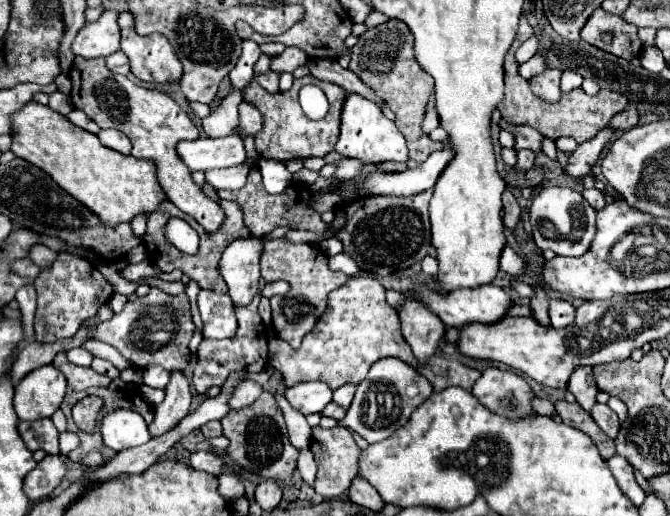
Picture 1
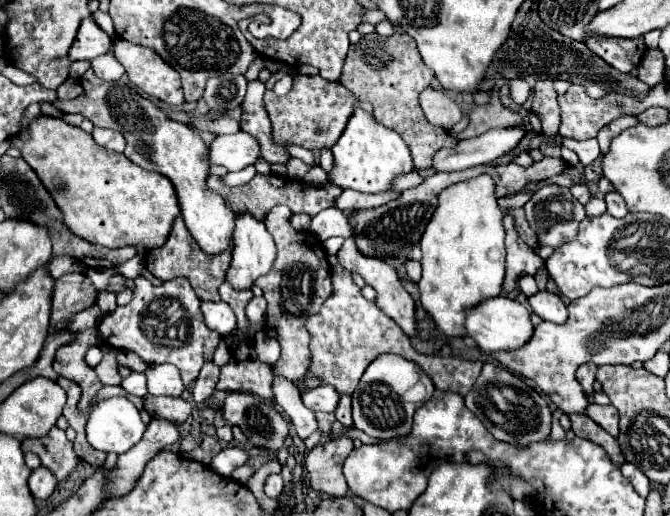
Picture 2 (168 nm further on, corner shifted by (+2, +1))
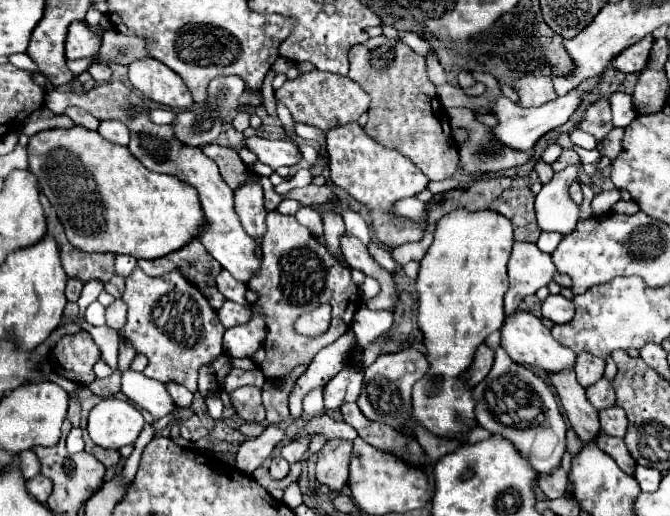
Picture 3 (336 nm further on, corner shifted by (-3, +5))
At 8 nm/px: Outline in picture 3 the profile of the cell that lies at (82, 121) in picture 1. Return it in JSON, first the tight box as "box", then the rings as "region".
{"box":[65,106,99,130],"region":[[[71,106],[71,108],[67,108],[67,112],[65,112],[65,114],[67,114],[75,124],[85,126],[87,130],[97,130],[97,128],[99,128],[99,120],[97,120],[93,114],[89,114],[89,112],[81,110],[81,108]]]}

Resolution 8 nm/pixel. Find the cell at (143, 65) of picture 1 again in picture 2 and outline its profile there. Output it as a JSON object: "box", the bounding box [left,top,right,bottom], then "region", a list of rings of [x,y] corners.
{"box":[114,38,184,106],"region":[[[116,38],[114,56],[126,68],[130,82],[134,82],[146,94],[174,106],[184,102],[178,72],[170,68],[170,64],[166,64],[156,50]]]}

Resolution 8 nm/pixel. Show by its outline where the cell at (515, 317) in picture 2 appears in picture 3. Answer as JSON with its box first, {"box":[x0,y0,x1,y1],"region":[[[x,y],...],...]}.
{"box":[501,312,575,374],"region":[[[515,312],[515,316],[509,316],[501,328],[501,342],[507,350],[507,354],[517,362],[517,364],[529,364],[531,368],[557,374],[563,370],[575,368],[575,352],[567,346],[561,346],[549,332],[549,328],[543,326],[543,322],[533,316],[531,312]]]}

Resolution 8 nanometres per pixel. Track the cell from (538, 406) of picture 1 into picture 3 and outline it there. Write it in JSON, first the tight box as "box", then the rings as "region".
{"box":[566,429,583,456],"region":[[[568,429],[566,433],[566,446],[571,455],[574,456],[583,446],[580,438],[573,429]]]}

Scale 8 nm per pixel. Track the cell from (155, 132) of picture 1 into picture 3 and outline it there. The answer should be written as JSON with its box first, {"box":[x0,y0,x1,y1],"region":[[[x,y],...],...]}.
{"box":[45,82,261,284],"region":[[[103,82],[101,86],[95,86],[93,90],[85,92],[82,96],[72,92],[62,93],[51,90],[45,96],[45,106],[53,114],[63,114],[67,106],[79,106],[79,108],[91,112],[97,120],[109,120],[111,118],[111,120],[123,122],[131,130],[129,150],[137,160],[141,160],[145,164],[145,168],[149,168],[151,172],[175,176],[181,182],[185,182],[197,190],[199,200],[201,200],[201,208],[203,208],[205,218],[207,218],[207,224],[205,224],[203,234],[201,234],[201,242],[205,244],[207,252],[225,270],[229,270],[235,280],[239,280],[243,284],[249,284],[249,280],[261,272],[261,258],[257,256],[257,242],[243,230],[241,220],[239,220],[235,206],[233,206],[233,190],[227,188],[227,184],[223,184],[223,178],[217,172],[217,164],[211,158],[207,158],[201,152],[201,148],[189,148],[189,146],[181,144],[173,136],[171,126],[153,124],[147,118],[149,108],[143,102],[143,98],[137,96],[135,92],[131,92],[123,82]]]}

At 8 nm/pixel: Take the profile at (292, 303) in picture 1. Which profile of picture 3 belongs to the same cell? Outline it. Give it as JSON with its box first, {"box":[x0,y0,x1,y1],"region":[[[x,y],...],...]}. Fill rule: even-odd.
{"box":[249,210,361,378],"region":[[[277,210],[267,214],[267,232],[261,242],[261,252],[263,272],[255,276],[255,280],[251,280],[249,288],[259,296],[253,306],[263,312],[267,326],[267,338],[263,342],[267,356],[261,364],[261,370],[267,378],[279,378],[289,374],[297,364],[311,364],[321,348],[329,346],[341,334],[345,334],[351,328],[353,316],[359,310],[361,302],[357,302],[359,288],[351,280],[351,272],[343,268],[335,260],[335,256],[331,256],[329,250],[317,242],[309,228],[301,226],[295,220],[295,216],[283,216]],[[323,302],[329,302],[333,306],[329,332],[319,338],[295,334],[293,324],[297,316],[317,308]]]}

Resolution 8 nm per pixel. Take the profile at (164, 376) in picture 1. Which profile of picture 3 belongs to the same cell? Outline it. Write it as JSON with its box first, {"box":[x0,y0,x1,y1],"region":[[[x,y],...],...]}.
{"box":[167,382,193,408],"region":[[[169,382],[169,384],[167,384],[167,390],[169,390],[171,398],[175,400],[175,404],[177,404],[179,408],[189,408],[189,406],[191,406],[191,402],[193,402],[193,394],[191,394],[185,386],[175,384],[175,382]]]}

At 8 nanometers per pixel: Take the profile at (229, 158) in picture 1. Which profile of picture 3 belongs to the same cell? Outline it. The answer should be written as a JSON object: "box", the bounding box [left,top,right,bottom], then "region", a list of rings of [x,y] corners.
{"box":[245,136,303,170],"region":[[[249,136],[245,138],[245,146],[273,170],[277,170],[279,166],[297,166],[303,158],[299,144],[293,140],[267,140],[259,136]]]}

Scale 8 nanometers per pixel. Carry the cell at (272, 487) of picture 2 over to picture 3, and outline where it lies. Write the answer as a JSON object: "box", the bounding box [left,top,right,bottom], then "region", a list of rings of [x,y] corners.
{"box":[269,454,289,480],"region":[[[275,454],[275,456],[271,458],[271,468],[269,468],[269,472],[271,472],[271,478],[281,480],[281,478],[285,478],[285,476],[289,474],[289,462],[287,462],[281,454]]]}

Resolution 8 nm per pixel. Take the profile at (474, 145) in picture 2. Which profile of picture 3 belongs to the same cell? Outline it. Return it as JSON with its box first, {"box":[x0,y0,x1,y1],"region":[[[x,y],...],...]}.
{"box":[493,74,601,150],"region":[[[601,74],[599,76],[593,76],[589,80],[583,80],[577,88],[573,88],[571,92],[567,92],[565,96],[553,100],[553,102],[547,102],[539,108],[519,108],[515,102],[511,102],[509,98],[505,96],[499,96],[495,102],[493,102],[493,110],[497,112],[497,118],[499,118],[499,124],[493,128],[493,136],[495,140],[499,140],[501,144],[507,144],[507,146],[513,146],[513,148],[519,148],[519,150],[531,150],[535,146],[535,142],[545,136],[547,132],[563,126],[573,114],[575,110],[579,108],[579,104],[583,102],[585,94],[589,94],[591,90],[595,90],[595,86],[601,84]]]}

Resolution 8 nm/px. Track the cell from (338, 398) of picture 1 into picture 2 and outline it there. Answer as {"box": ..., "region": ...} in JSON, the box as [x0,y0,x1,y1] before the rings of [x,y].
{"box":[336,394,352,426],"region":[[[342,394],[338,408],[336,408],[336,420],[342,422],[344,426],[352,426],[352,416],[350,416],[350,396]]]}

